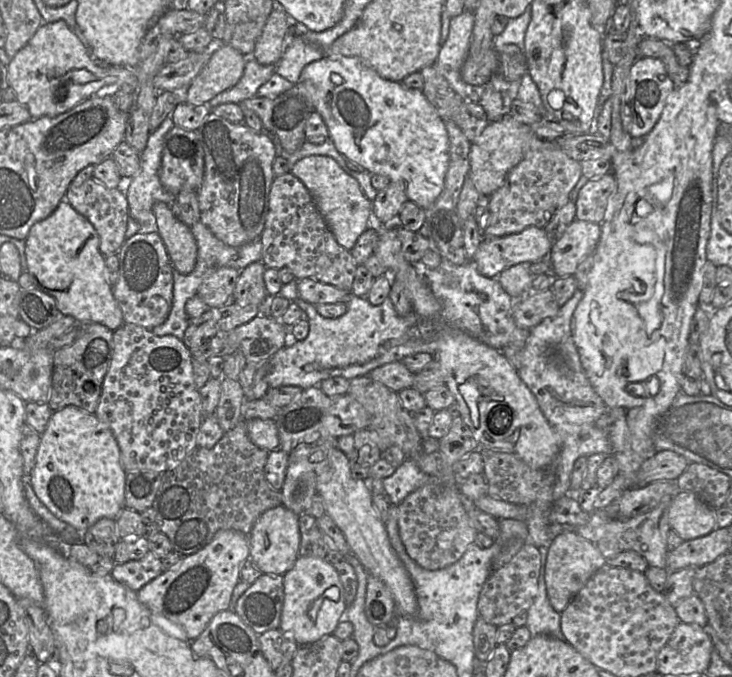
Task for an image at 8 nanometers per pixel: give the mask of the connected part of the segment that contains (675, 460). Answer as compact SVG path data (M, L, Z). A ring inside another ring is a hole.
M674 451L656 452L642 463L637 473L637 486L662 480L677 480L688 464L685 457Z

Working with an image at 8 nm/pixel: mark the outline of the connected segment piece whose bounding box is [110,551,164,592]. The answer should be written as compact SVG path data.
M149 551L140 560L115 564L110 574L116 581L137 592L163 572L161 559Z

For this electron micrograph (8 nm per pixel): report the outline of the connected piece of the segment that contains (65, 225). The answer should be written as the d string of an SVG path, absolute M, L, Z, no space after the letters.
M61 201L53 213L30 228L25 239L25 255L35 288L52 296L63 316L72 316L78 323L99 323L112 331L124 324L121 309L113 296L113 287L107 279L105 256L99 250L99 236L88 219L67 201Z

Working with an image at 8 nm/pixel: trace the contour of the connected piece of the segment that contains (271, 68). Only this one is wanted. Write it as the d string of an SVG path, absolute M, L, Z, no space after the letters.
M247 56L244 73L239 82L212 98L208 106L212 109L224 103L237 103L257 95L258 89L275 73L276 64L262 65L255 58Z

